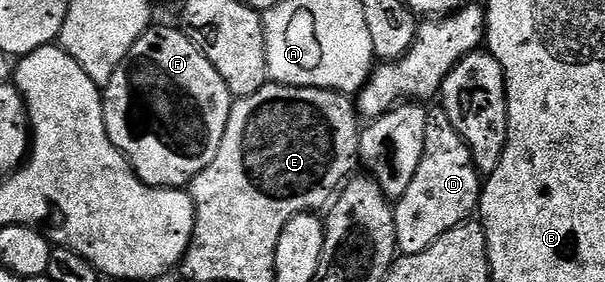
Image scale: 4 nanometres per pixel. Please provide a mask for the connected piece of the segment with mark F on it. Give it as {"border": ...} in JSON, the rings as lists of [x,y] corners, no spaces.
{"border":[[[151,26],[130,47],[126,59],[114,71],[108,85],[103,86],[104,122],[106,131],[121,153],[128,159],[136,178],[153,189],[174,189],[187,186],[218,155],[226,123],[234,100],[226,79],[214,71],[214,63],[185,35],[182,29]]]}

